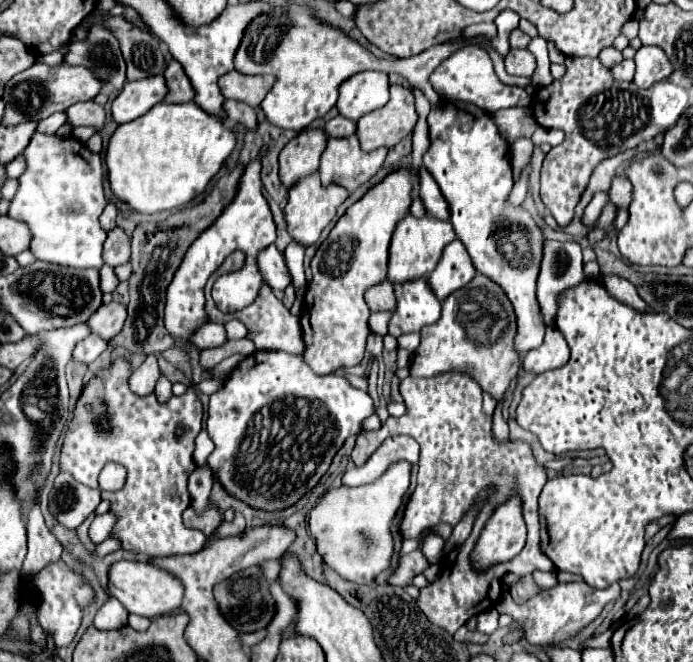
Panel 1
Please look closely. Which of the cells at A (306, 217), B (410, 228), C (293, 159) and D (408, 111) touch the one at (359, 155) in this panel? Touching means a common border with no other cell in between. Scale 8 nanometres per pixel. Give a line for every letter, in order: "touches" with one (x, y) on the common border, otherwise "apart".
A: touches (331, 183)
B: apart
C: touches (321, 154)
D: touches (369, 150)

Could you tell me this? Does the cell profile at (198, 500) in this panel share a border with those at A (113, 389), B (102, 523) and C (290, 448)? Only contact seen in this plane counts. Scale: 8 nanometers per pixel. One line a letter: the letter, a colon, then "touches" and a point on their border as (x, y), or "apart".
A: touches (187, 486)
B: apart
C: touches (210, 471)

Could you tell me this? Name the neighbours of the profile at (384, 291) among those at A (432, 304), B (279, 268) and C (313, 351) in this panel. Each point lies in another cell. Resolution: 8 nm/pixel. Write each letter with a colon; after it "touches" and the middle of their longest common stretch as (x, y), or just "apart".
A: touches (395, 298)
B: apart
C: touches (365, 292)

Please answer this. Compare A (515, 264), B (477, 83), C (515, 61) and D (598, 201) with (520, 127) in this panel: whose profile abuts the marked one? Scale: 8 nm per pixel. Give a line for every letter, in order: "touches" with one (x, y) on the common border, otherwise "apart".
A: touches (498, 129)
B: touches (509, 107)
C: apart
D: apart

